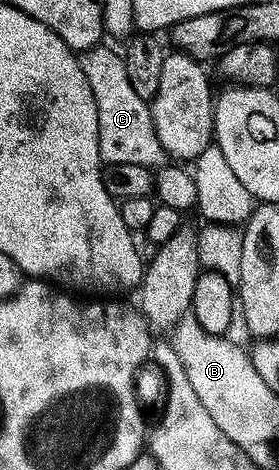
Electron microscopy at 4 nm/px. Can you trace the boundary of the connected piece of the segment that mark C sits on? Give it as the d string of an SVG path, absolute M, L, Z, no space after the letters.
M106 45L92 47L89 51L80 52L79 58L83 77L87 77L87 85L91 85L91 93L95 93L95 109L99 113L99 153L101 162L105 165L126 163L127 165L143 165L157 169L166 162L167 156L153 125L153 113L150 104L131 86L127 77L127 65L124 54L120 50L112 51Z

